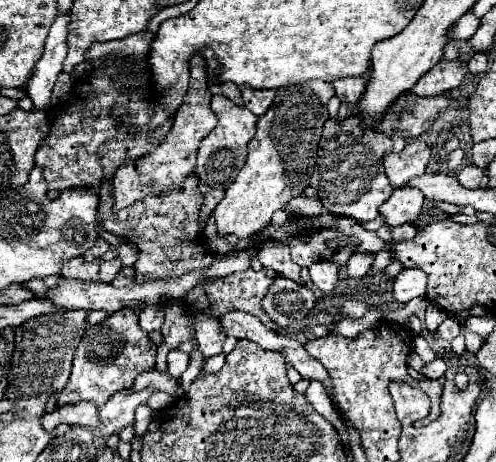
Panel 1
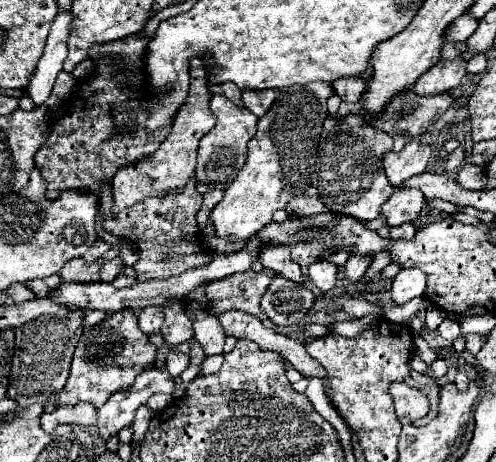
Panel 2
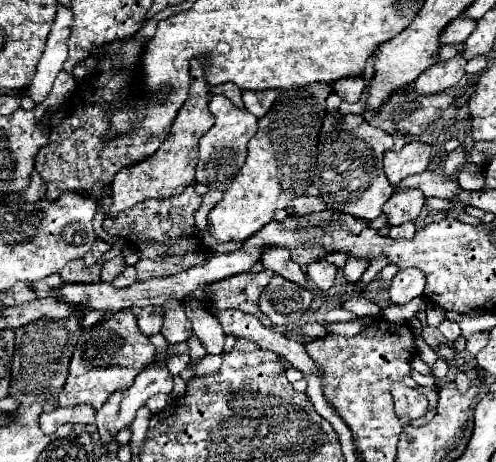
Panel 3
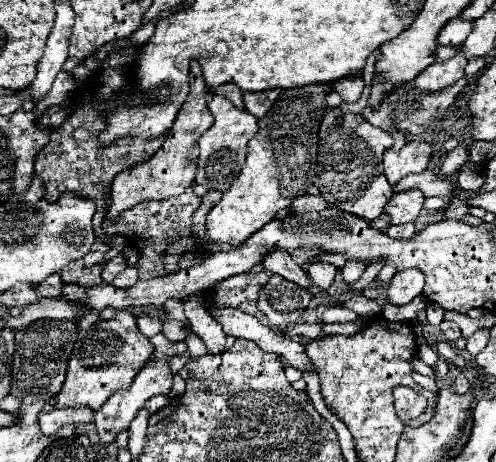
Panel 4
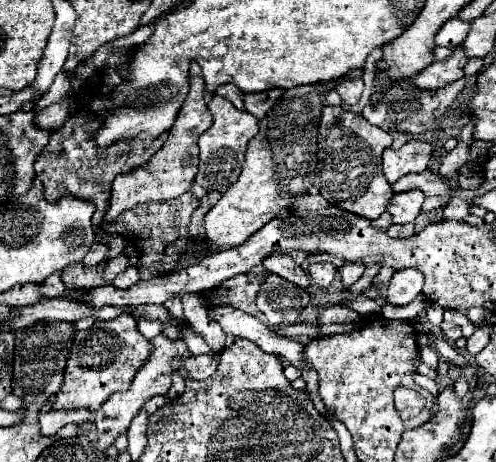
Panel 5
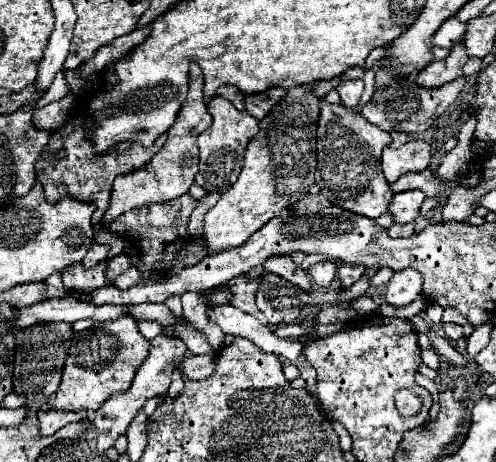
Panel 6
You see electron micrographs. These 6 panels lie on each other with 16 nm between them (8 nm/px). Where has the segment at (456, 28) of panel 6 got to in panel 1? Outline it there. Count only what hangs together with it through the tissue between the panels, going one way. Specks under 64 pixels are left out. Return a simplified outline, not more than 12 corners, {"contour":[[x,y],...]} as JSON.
{"contour":[[464,14],[448,30],[448,40],[468,40],[480,18]]}

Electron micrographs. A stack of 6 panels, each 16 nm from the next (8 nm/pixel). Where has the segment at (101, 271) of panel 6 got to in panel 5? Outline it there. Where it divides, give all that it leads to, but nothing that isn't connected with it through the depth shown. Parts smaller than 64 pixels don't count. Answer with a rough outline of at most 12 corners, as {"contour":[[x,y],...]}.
{"contour":[[82,262],[62,270],[66,288],[94,290],[106,286],[100,262],[86,268]]}

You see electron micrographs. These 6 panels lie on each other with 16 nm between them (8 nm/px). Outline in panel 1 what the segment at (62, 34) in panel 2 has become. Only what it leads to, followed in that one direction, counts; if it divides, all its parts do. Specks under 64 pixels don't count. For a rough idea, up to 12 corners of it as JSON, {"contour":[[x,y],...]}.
{"contour":[[60,12],[26,92],[34,110],[48,106],[62,72],[70,12]]}

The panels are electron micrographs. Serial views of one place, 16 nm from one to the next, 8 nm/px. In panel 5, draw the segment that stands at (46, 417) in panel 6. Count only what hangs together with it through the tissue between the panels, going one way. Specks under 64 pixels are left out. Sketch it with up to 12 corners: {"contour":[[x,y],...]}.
{"contour":[[48,410],[40,412],[40,430],[52,436],[70,422],[88,422],[92,414]]}

